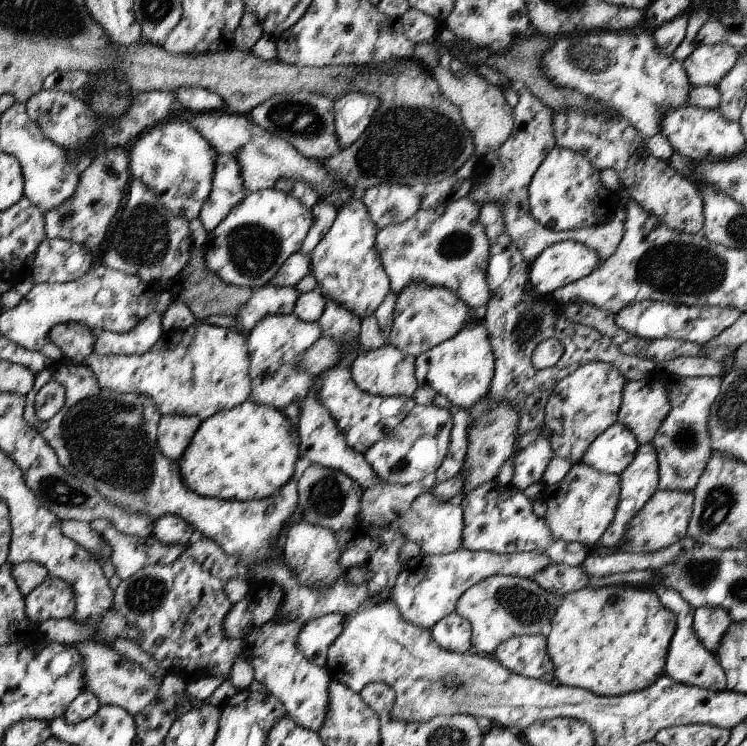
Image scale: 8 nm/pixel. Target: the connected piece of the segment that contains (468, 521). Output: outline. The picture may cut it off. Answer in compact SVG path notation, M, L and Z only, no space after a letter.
M490 480L478 488L474 488L472 492L463 494L458 502L463 510L464 528L462 528L462 547L466 550L486 551L494 554L505 555L510 553L522 552L542 552L546 554L553 564L564 564L568 566L579 566L581 562L586 560L590 554L589 549L577 542L564 542L564 540L554 540L550 534L550 528L546 524L544 517L538 517L534 514L532 507L533 501L524 496L519 488L512 483L508 486L501 485L498 480Z

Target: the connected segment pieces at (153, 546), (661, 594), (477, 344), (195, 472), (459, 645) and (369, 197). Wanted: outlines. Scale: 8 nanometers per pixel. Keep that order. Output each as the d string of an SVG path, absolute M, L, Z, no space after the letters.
M114 526L105 527L101 535L112 549L112 564L121 580L128 580L145 566L168 566L187 548L182 544L164 546L156 538L152 538L152 535L127 535Z
M659 584L653 588L664 608L671 610L675 614L676 630L668 649L664 672L670 676L674 682L688 684L688 686L699 686L713 692L720 692L727 689L727 678L722 666L718 662L717 656L714 656L710 650L702 646L694 630L693 618L695 608L692 608L676 590L668 586Z
M471 309L472 320L458 334L415 357L418 386L429 386L438 392L443 403L466 410L488 394L495 371L495 356L484 320L476 318L476 309Z
M250 398L230 410L220 410L206 420L201 421L184 456L180 458L179 467L182 482L194 494L219 498L225 501L259 501L278 492L292 478L296 470L296 460L300 457L298 450L297 425L289 424L288 418L281 410L256 404Z
M454 611L440 619L440 622L431 628L431 637L440 648L448 652L466 654L472 646L473 633L471 630L470 622Z
M382 183L361 192L360 200L374 226L382 230L412 218L422 208L421 195L418 187Z

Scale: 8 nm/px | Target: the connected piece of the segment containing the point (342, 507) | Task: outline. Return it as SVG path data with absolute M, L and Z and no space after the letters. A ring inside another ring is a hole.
M312 463L298 478L297 491L298 508L306 522L328 528L335 535L342 530L354 529L361 506L362 488L347 474Z

